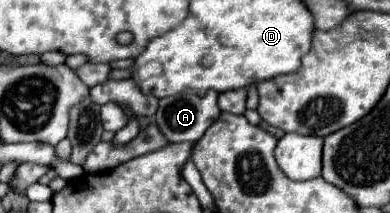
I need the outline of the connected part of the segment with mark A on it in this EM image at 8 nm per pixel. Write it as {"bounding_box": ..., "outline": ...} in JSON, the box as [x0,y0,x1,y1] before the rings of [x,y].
{"bounding_box":[155,90,219,142],"outline":[[[209,90],[203,98],[179,94],[159,100],[155,122],[169,142],[197,142],[219,114],[217,92]]]}

